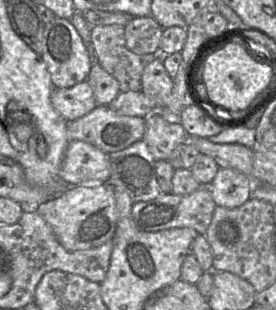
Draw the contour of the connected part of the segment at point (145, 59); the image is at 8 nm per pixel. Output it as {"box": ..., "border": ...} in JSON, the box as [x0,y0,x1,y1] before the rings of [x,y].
{"box":[91,26,157,92],"border":[[[124,26],[91,27],[91,49],[97,62],[118,82],[120,92],[141,91],[144,68],[157,56],[137,54],[126,46]]]}

